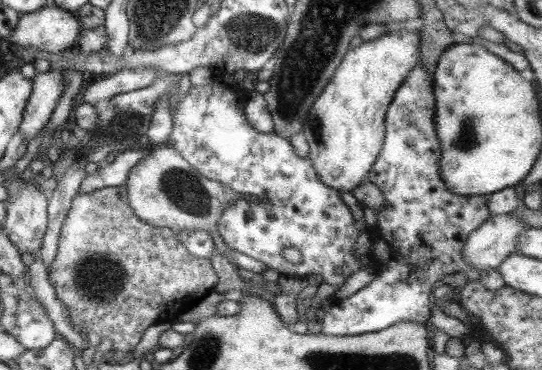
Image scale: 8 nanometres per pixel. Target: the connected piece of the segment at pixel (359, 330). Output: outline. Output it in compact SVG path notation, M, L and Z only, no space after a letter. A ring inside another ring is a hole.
M417 65L409 71L405 81L398 86L398 89L394 93L392 102L387 108L385 119L384 119L384 141L380 150L380 153L376 156L376 161L372 163L371 171L368 173L366 181L376 185L378 190L382 192L384 197L384 207L380 211L374 211L373 217L376 216L376 221L372 227L368 227L368 236L370 239L370 267L374 269L374 278L364 287L351 294L350 296L343 299L334 299L329 307L324 312L324 319L322 319L319 333L322 335L332 336L349 336L349 335L360 335L383 330L388 326L392 326L397 322L413 322L418 324L424 324L428 321L429 307L433 304L431 292L433 288L440 284L444 275L448 273L456 273L457 271L464 271L469 281L478 280L480 271L476 267L470 267L466 261L464 261L464 255L462 254L462 248L464 248L464 242L471 231L474 231L486 218L490 215L488 213L488 207L486 207L487 195L454 195L450 189L444 187L441 183L439 175L440 166L440 141L436 137L436 127L434 127L433 111L434 111L434 87L432 80L427 77L427 74Z

